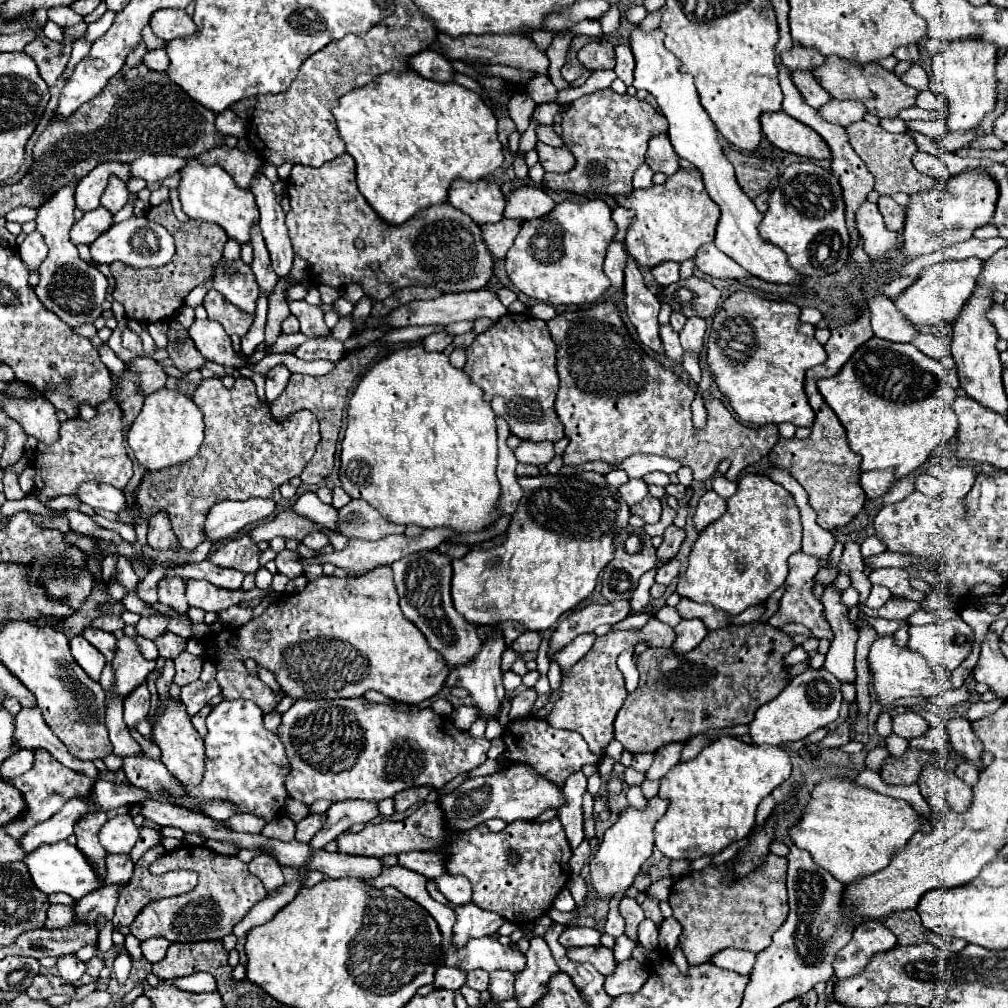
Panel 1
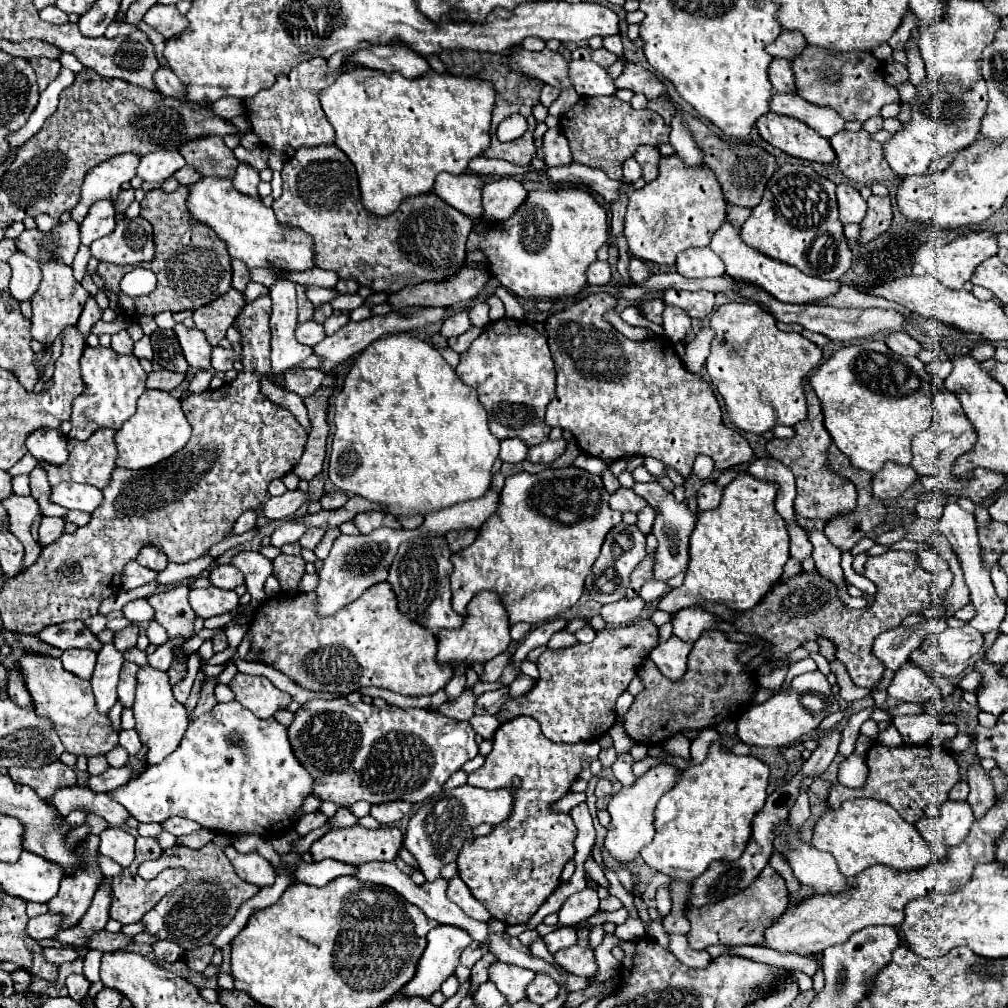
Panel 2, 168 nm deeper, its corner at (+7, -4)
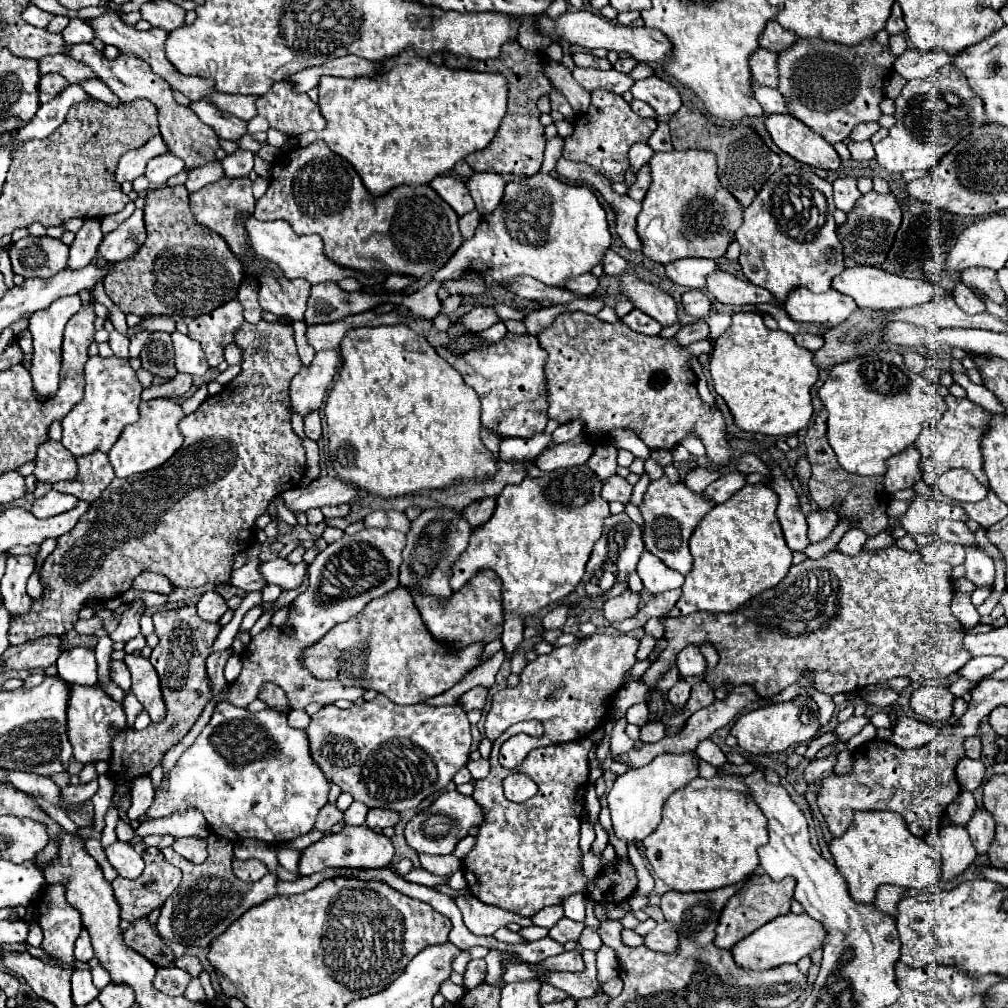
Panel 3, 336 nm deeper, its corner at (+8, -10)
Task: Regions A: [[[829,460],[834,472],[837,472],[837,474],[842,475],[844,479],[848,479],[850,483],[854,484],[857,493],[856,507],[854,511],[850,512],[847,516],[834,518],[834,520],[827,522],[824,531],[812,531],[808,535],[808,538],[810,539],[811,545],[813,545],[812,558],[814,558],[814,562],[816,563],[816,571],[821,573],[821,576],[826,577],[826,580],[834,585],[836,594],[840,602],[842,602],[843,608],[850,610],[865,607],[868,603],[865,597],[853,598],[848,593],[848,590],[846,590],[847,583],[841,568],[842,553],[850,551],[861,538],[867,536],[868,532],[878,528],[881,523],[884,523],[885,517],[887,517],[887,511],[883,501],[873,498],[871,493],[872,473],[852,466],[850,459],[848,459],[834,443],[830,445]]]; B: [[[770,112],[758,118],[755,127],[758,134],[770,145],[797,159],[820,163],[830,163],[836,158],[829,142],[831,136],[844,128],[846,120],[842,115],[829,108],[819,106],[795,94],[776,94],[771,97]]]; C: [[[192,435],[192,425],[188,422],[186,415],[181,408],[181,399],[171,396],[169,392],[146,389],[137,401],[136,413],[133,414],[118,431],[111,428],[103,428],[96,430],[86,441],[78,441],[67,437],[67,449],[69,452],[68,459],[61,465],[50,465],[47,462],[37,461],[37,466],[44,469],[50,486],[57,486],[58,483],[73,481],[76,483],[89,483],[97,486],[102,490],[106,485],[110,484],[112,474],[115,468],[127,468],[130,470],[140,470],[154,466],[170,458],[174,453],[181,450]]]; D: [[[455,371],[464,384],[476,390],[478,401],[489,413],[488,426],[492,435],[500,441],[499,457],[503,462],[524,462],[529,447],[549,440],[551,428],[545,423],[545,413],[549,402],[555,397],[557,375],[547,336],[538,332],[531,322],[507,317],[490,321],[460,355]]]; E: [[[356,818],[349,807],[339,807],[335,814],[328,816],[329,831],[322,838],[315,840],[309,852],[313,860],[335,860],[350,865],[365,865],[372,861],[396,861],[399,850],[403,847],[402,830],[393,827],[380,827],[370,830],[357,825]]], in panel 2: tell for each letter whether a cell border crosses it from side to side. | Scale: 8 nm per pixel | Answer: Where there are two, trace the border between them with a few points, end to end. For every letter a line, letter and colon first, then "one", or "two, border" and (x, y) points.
A: two, border (824, 531), (823, 534), (843, 552)
B: two, border (770, 111), (795, 117), (811, 127), (821, 137), (828, 139)
C: two, border (116, 431), (114, 442), (118, 454), (115, 460), (117, 466)
D: two, border (500, 441), (507, 437), (518, 437), (528, 447)
E: two, border (356, 825), (342, 827), (329, 829)

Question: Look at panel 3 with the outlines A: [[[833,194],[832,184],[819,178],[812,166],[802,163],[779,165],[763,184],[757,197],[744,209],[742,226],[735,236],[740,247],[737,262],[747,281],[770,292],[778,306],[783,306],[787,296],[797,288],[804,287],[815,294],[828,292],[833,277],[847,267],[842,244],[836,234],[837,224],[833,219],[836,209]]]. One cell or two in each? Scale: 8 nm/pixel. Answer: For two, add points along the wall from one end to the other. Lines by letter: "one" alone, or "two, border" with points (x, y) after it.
A: one

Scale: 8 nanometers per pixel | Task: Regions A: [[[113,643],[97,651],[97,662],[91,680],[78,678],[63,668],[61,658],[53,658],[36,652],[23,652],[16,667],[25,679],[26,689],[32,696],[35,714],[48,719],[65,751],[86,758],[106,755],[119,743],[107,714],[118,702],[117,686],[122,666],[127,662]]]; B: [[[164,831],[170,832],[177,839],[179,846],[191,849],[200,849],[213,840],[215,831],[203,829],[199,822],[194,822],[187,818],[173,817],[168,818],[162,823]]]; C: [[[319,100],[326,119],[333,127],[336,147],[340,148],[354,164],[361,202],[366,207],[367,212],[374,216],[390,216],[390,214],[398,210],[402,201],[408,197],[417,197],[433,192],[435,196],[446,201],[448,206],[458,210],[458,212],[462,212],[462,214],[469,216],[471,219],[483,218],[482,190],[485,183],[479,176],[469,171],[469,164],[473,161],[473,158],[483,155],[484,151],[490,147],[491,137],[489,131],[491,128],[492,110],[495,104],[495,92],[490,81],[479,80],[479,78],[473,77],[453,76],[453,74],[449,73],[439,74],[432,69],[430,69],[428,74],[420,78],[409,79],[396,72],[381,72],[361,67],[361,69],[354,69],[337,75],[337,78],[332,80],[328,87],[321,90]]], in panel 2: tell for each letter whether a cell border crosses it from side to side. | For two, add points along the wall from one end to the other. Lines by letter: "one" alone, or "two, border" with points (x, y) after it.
A: two, border (89, 680), (94, 696), (94, 705), (101, 713), (106, 715)
B: two, border (203, 829), (189, 834), (176, 838)
C: two, border (469, 171), (460, 174), (442, 171), (433, 181), (433, 191)

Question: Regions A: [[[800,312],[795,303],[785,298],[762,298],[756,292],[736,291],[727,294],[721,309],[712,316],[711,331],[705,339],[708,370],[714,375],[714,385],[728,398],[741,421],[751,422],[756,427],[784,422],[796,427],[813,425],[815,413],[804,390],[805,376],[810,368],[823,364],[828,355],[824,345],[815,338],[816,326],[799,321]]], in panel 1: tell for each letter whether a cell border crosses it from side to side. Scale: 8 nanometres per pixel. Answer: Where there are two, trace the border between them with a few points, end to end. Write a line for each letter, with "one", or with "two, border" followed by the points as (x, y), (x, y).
A: one

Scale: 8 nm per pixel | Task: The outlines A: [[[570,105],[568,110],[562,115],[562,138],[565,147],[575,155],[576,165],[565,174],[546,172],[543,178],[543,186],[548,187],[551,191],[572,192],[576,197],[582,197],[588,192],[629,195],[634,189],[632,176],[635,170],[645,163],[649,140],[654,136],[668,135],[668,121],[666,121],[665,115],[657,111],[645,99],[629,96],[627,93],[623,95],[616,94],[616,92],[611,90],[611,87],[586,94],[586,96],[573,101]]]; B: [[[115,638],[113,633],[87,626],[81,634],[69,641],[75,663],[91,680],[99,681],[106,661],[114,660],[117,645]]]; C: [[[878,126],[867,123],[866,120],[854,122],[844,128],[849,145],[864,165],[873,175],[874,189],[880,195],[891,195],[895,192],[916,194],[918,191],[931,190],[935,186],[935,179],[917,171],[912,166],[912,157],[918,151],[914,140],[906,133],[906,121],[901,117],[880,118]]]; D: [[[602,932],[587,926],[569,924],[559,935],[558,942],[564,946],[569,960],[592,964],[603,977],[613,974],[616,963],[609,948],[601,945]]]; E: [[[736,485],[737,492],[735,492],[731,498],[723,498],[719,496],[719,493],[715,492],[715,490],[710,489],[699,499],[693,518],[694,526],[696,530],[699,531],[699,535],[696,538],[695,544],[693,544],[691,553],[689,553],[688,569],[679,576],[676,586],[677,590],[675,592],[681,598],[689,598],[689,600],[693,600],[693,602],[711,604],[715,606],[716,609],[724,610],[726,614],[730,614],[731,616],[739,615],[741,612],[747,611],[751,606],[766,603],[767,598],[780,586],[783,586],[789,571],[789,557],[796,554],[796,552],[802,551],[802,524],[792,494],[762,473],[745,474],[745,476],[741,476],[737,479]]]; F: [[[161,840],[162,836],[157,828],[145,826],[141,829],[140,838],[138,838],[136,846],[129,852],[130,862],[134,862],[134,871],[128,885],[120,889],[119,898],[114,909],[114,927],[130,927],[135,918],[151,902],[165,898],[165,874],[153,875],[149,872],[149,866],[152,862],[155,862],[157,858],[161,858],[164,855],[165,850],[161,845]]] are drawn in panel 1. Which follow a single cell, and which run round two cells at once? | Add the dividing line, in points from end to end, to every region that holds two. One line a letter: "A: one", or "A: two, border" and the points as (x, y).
A: one
B: two, border (81, 634), (93, 646), (106, 660)
C: two, border (878, 126), (887, 131), (905, 133)
D: two, border (600, 945), (573, 946), (565, 950)
E: two, border (726, 499), (724, 511), (699, 532)
F: two, border (160, 845), (151, 846), (138, 858), (136, 863)

